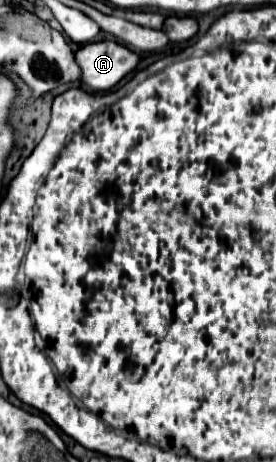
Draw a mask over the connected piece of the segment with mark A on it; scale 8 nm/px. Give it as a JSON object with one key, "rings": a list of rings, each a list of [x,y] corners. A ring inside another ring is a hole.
{"rings":[[[117,41],[87,43],[75,53],[75,57],[83,71],[81,81],[93,91],[109,91],[141,61],[135,51]]]}

